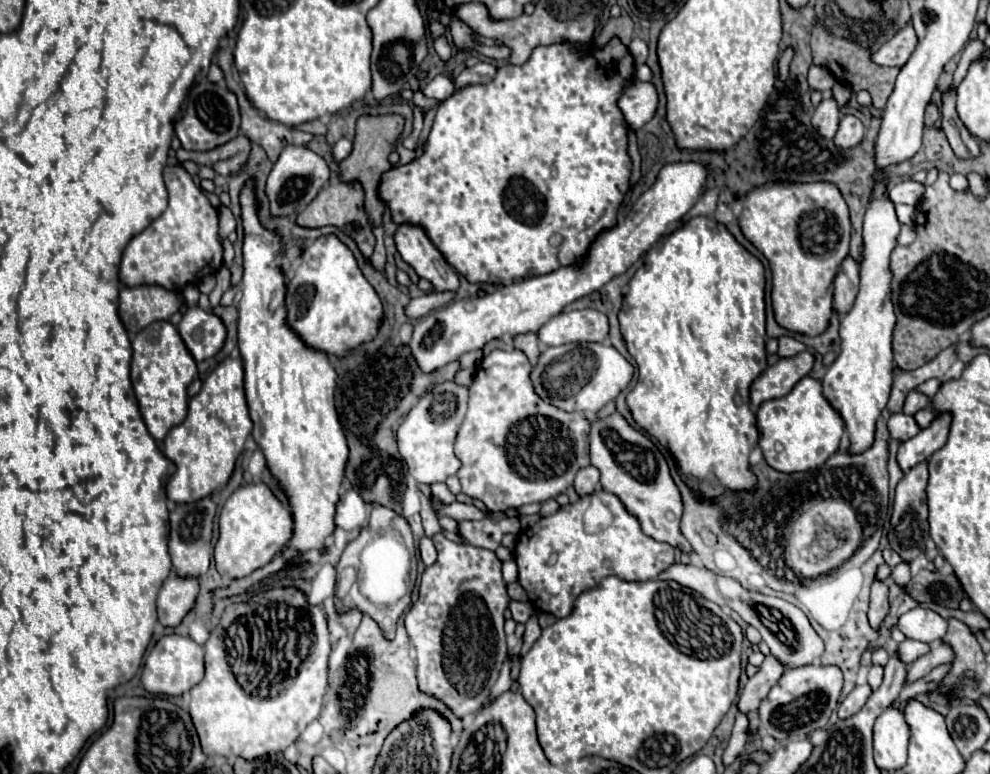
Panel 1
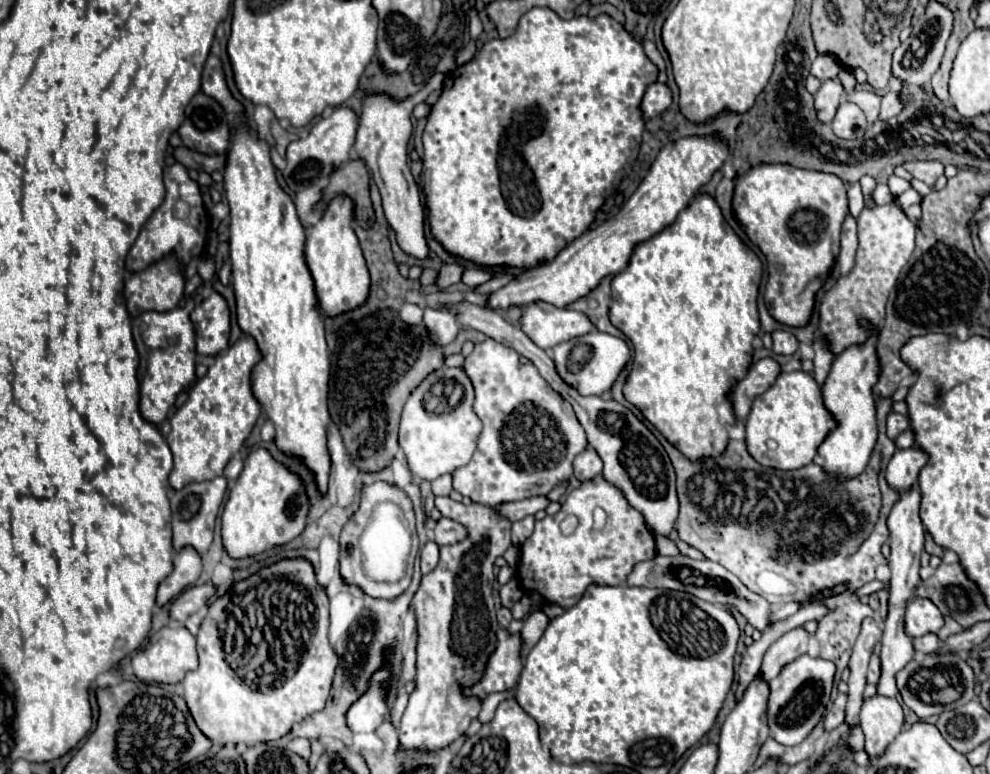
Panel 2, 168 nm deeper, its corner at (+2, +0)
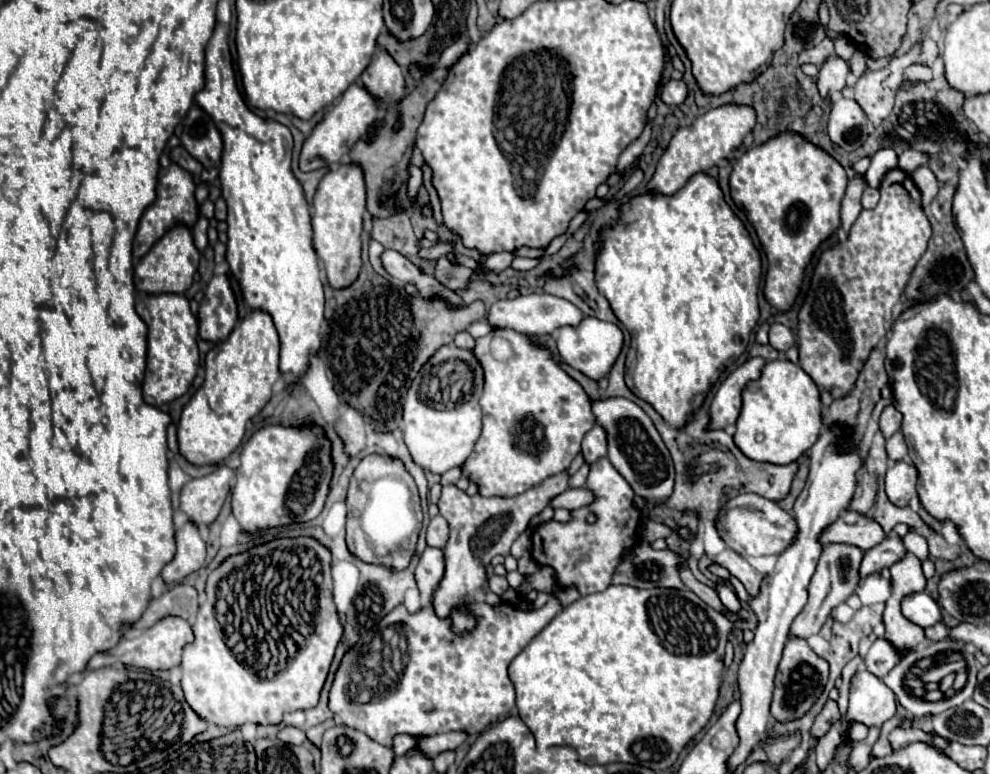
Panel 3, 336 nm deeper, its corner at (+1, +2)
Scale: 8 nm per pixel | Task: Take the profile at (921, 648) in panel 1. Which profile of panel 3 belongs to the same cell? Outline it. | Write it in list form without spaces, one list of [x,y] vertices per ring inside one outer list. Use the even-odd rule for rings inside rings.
[[[935,623],[933,627],[927,627],[925,629],[925,635],[927,635],[927,639],[931,639],[931,641],[943,641],[945,637],[947,637],[947,627],[943,625],[943,623]]]

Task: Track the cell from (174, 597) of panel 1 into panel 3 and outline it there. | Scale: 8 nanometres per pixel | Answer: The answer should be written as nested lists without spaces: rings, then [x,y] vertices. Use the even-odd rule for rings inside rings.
[[[187,521],[175,531],[175,545],[177,551],[161,573],[167,583],[183,581],[205,563],[205,541],[201,539],[201,533],[193,521]]]

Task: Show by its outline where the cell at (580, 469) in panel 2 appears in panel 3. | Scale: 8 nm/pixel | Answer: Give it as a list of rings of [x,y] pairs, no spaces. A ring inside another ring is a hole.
[[[593,425],[591,431],[583,439],[583,455],[587,463],[595,463],[597,459],[607,455],[607,435],[601,425]]]

